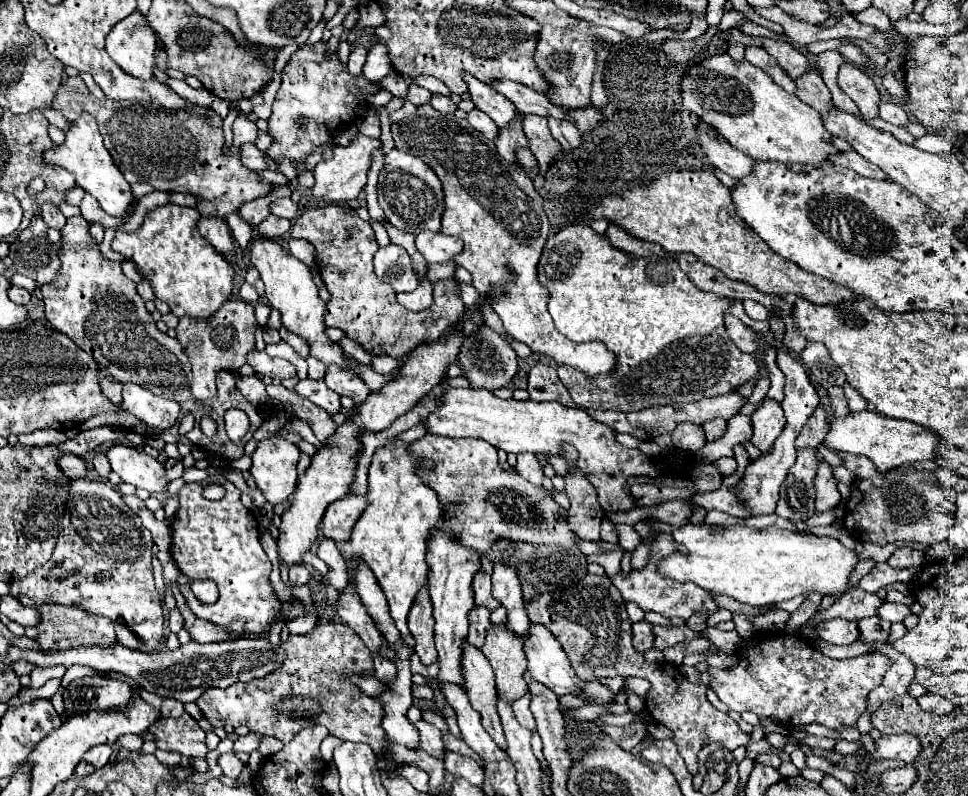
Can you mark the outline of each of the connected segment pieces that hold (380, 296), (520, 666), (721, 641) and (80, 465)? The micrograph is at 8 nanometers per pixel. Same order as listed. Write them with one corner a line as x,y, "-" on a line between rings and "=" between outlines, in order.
319,206
319,208
307,208
293,224
291,228
291,236
293,238
305,238
309,240
317,254
315,254
315,264
319,266
319,274
325,282
325,288
329,290
331,298
327,302
327,310
325,310
325,324
327,326
337,326
343,332
347,332
349,338
357,340
363,344
365,350
369,350
373,356
403,356
407,352
411,352
413,348
417,348
421,342
435,342
441,338
443,330
447,330
451,326
451,322
455,324
459,320
459,316
463,314
463,302
461,296
455,294
457,290
457,282
453,278
447,280
439,280
433,284
433,304
423,310
423,312
411,312
407,308
403,308
397,298
395,298
395,290
391,290
391,286
387,286
385,282
379,282
379,278
375,278
373,274
373,256
379,250
377,240
375,240
375,232
371,228
369,222
361,220
353,208
343,208
343,206
=
491,624
481,652
495,670
497,692
501,698
515,702
527,694
527,684
523,680
523,672
527,670
523,642
511,638
511,634
507,634
507,626
=
707,628
705,632
701,632
703,638
711,640
713,644
717,644
721,648
721,652
735,652
735,648
741,642
741,636
733,630
733,632
721,632
717,628
=
63,456
59,460
59,466
69,478
85,478
87,476
87,466
85,466
83,458
79,458
79,456

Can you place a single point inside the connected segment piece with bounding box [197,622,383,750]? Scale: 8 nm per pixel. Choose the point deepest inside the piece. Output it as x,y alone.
309,688

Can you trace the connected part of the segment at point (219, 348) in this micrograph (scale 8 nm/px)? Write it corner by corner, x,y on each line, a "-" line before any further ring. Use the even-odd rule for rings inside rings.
229,300
225,302
217,314
213,314
209,320
195,320
195,318
179,318
179,324
175,328
177,340
183,344
183,350
191,362
193,370
193,382
191,392
195,398
211,398
215,394
215,374
219,370
231,370
235,372
239,366
245,364
245,358
251,350
255,350
255,330
257,330
253,304
243,300

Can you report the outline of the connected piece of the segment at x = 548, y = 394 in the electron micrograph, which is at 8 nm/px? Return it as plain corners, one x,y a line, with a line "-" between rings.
537,364
529,372
529,388
527,392
531,394
533,400
555,400
561,402
563,406
575,406
571,402
571,396
567,394
567,388
559,382
557,370
553,366

